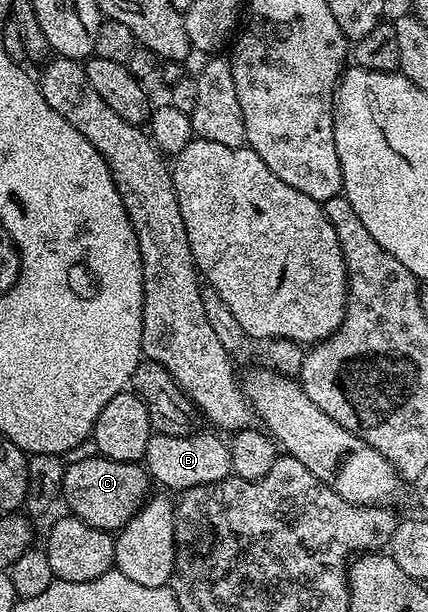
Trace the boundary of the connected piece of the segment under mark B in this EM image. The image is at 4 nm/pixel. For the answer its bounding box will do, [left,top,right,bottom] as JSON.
[142,432,232,492]

